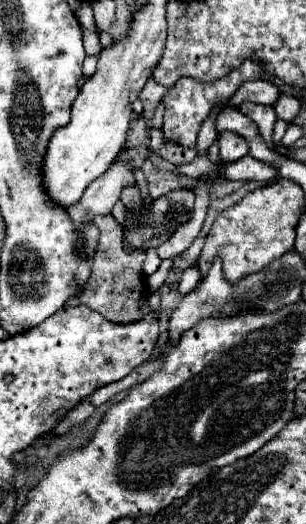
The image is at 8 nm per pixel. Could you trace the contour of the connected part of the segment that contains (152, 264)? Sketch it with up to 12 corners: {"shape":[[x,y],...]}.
{"shape":[[156,248],[146,250],[144,274],[150,276],[158,270],[160,258]]}

